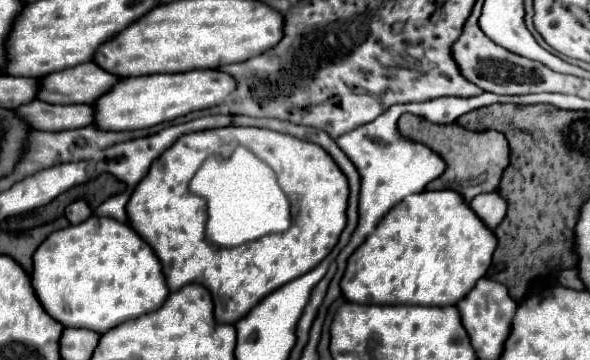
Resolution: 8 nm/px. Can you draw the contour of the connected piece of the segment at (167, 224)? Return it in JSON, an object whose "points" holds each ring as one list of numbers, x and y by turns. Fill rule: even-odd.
{"points":[[228,126,228,128,214,128,214,130,202,130,202,132,180,136,166,152,162,152,162,156,158,156,158,160,154,160,154,164,150,166,150,172,134,188,126,204,126,214,130,220,128,222,130,228,138,232,138,236,142,236,142,240,150,244,150,248,156,252,166,276,166,284,168,288,172,288,170,292,182,288,182,284,200,282,214,296,216,320,224,324,234,324,242,316,246,316,246,312,250,312,250,308,254,308,254,304,258,304,264,296,268,296,282,284,310,272,310,268,318,266,322,258,328,256,328,252,336,246,338,236,346,226,346,204,348,204,346,176,342,176,342,172,336,172,334,160,330,160,330,156,326,156,326,152,322,152,322,148,318,148,316,144,298,140,288,134,264,130,264,128],[236,146,246,146,250,152,262,158,276,172,278,184,282,186,282,190,286,190,286,194,290,194,290,202,294,204,294,212,292,212,294,220,292,220,292,226,282,234,262,236,256,242,236,246,236,248,214,248,210,242,206,242,206,236,204,236,206,200,192,194,188,190,188,184,208,156,218,154,218,156,228,158]]}

